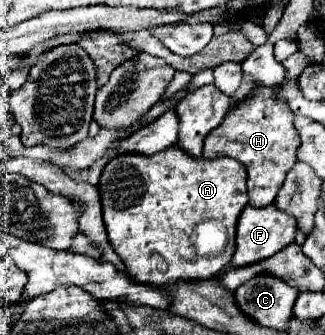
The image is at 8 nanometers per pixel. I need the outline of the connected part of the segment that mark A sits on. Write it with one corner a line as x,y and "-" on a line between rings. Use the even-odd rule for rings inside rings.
171,145
169,149
155,153
151,157
145,155
117,155
109,161
109,165
103,169
99,193
103,203
103,221
107,229
107,237
119,259
123,261
129,277
135,283
141,285
173,285
177,279
209,279
221,273
233,253
235,253
235,231
237,231
237,219
241,211
247,205
247,173
245,165
241,161
233,161
231,157
219,157
213,161
193,159
177,145
-
217,219
227,227
227,245
217,255
199,257
195,249
191,249
191,233
197,223

